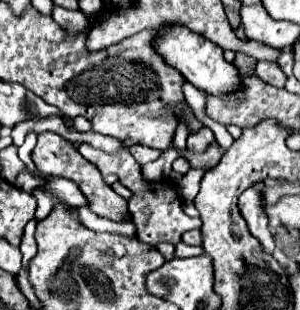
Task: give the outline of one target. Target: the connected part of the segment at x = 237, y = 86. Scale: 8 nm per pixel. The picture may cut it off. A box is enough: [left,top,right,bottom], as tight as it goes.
[155,27,243,97]

